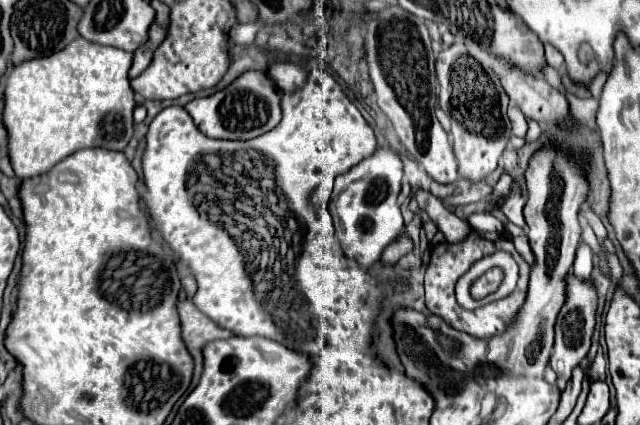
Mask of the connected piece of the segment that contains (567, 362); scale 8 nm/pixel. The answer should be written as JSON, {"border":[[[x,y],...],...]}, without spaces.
{"border":[[[568,275],[568,293],[566,293],[566,303],[558,313],[556,321],[556,343],[554,343],[554,353],[550,357],[550,367],[558,375],[558,387],[564,389],[566,381],[570,379],[570,373],[576,365],[582,363],[582,359],[588,355],[590,349],[590,337],[596,325],[596,291],[588,281],[582,281],[574,275]]]}

